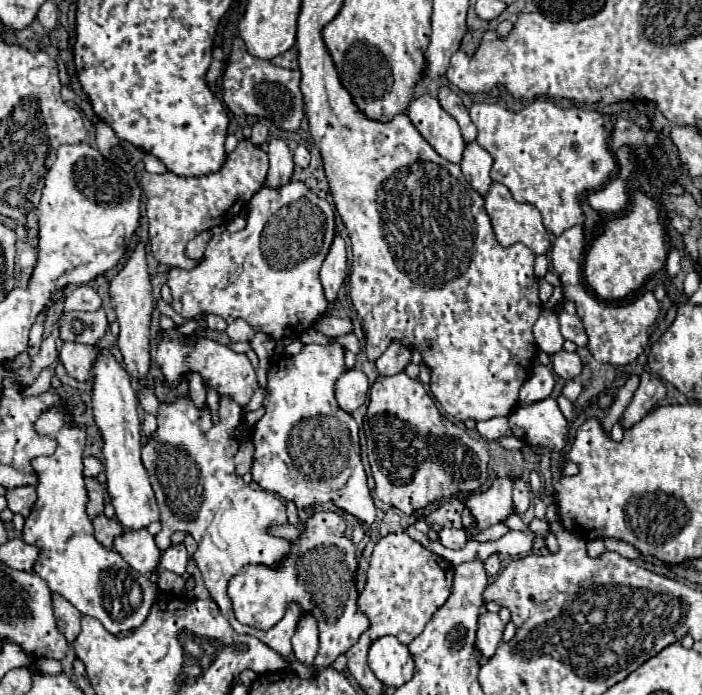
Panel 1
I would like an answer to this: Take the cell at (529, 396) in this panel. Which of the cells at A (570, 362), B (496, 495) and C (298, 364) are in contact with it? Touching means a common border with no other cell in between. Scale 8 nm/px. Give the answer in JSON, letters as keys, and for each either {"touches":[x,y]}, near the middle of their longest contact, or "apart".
{"A":{"touches":[552,370]},"B":"apart","C":"apart"}

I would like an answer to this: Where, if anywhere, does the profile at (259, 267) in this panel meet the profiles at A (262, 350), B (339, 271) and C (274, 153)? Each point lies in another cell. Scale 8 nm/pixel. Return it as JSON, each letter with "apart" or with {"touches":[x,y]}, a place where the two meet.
{"A":{"touches":[267,335]},"B":{"touches":[319,272]},"C":{"touches":[279,187]}}

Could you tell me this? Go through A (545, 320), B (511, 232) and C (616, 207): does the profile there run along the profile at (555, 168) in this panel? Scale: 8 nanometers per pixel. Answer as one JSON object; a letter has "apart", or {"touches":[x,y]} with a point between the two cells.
{"A":"apart","B":{"touches":[524,201]},"C":{"touches":[596,189]}}

